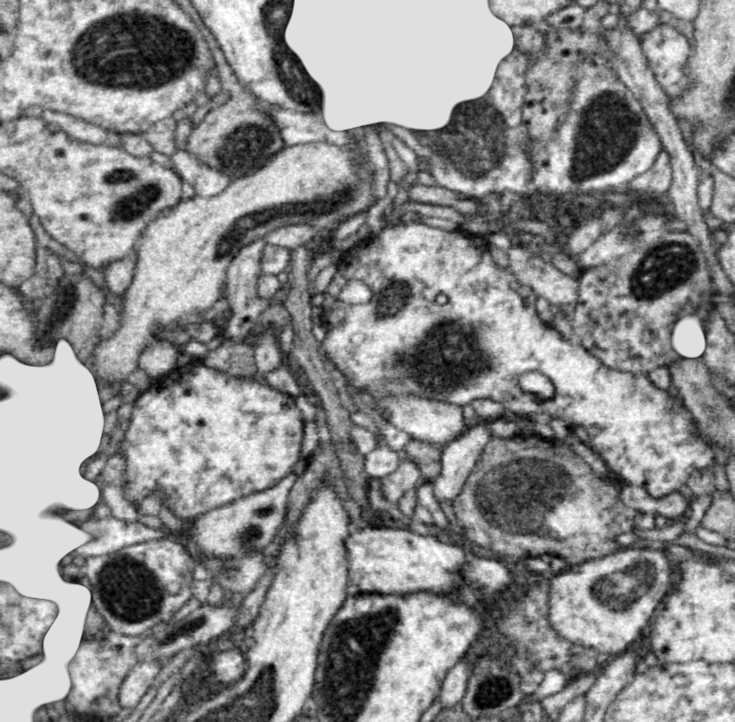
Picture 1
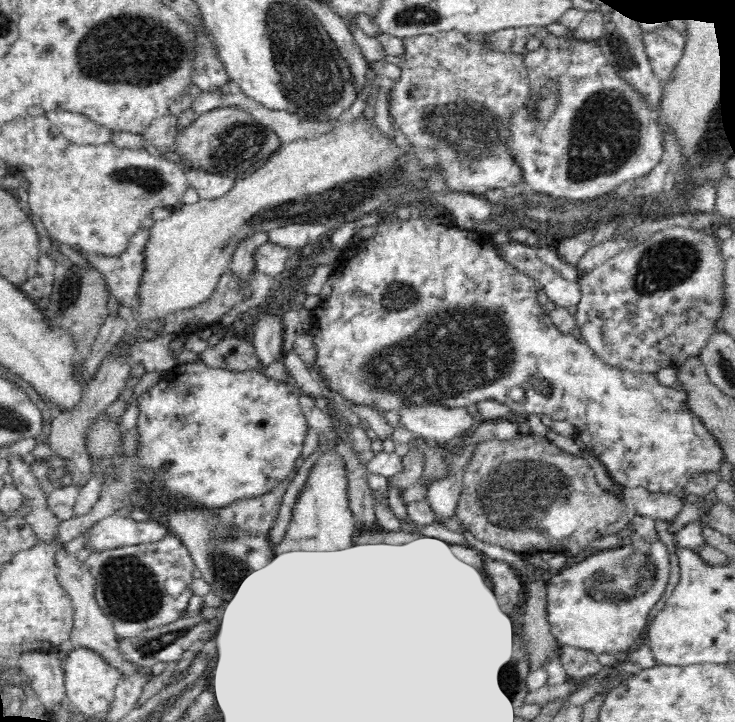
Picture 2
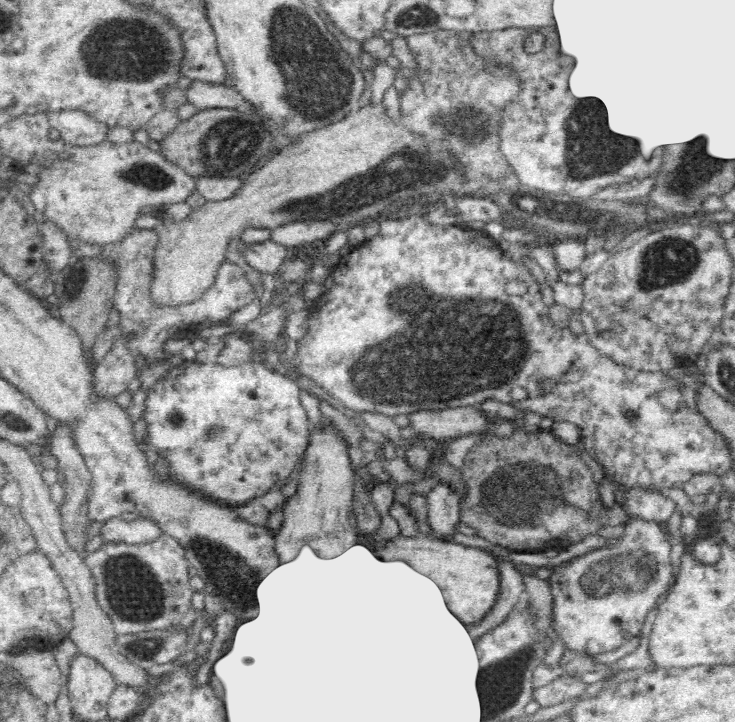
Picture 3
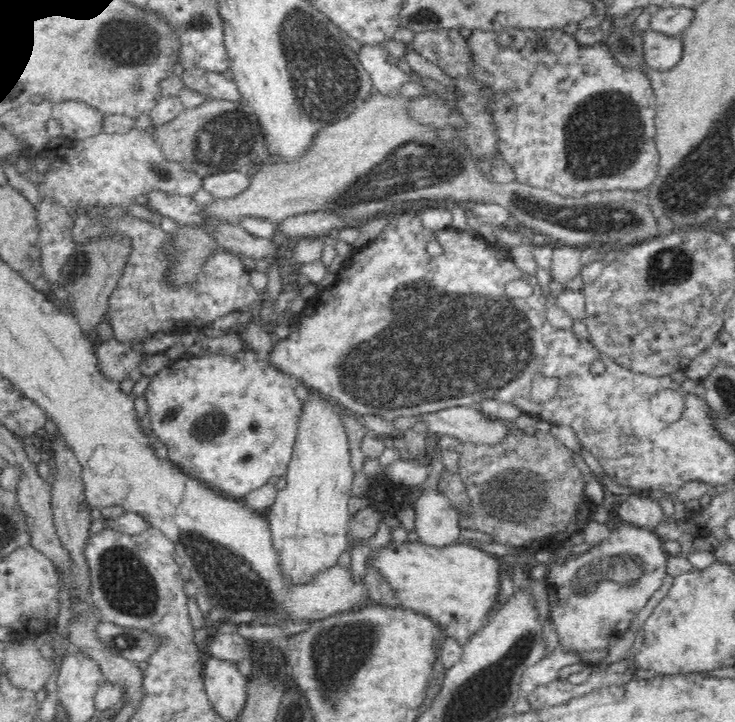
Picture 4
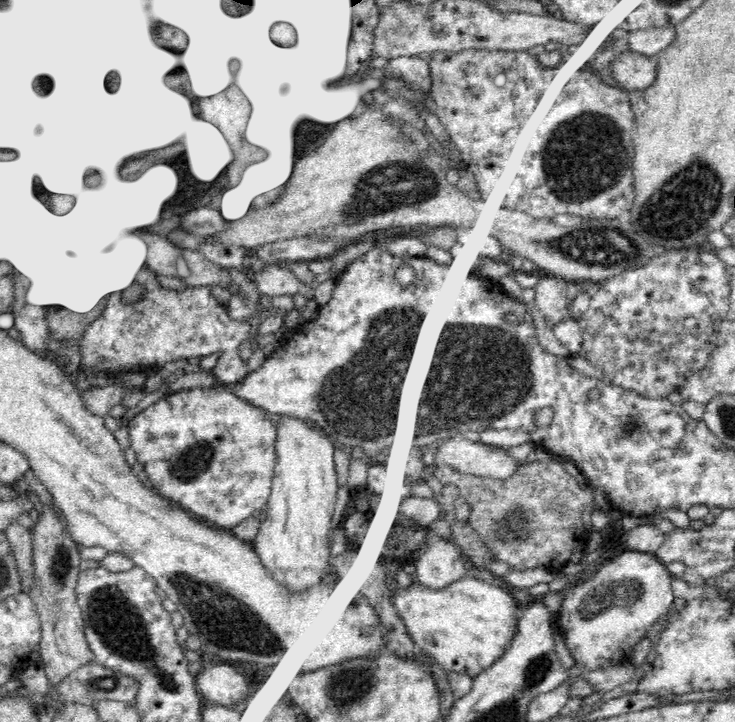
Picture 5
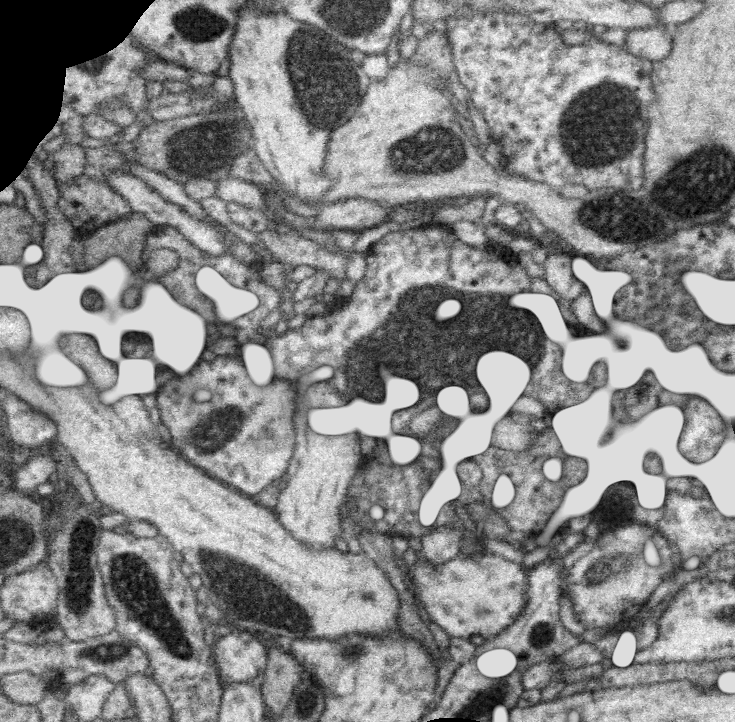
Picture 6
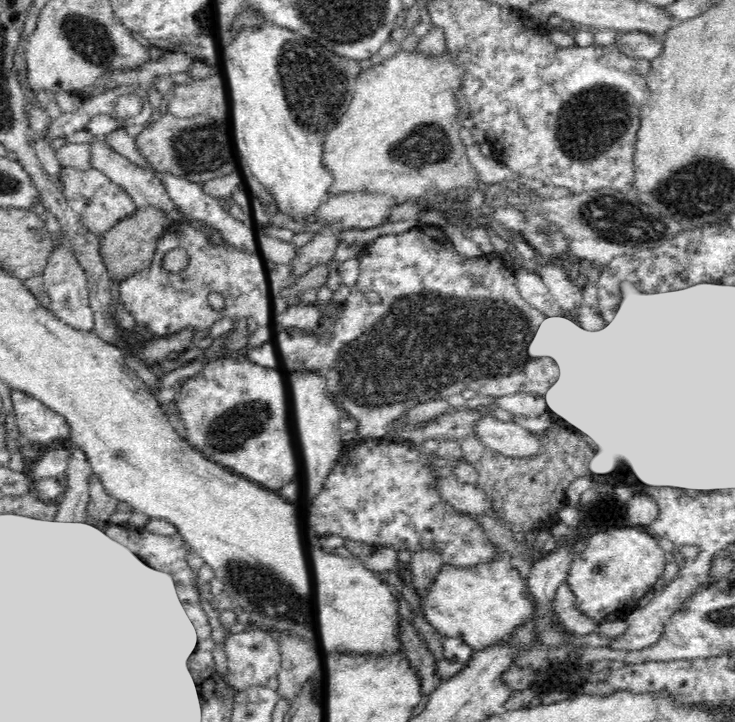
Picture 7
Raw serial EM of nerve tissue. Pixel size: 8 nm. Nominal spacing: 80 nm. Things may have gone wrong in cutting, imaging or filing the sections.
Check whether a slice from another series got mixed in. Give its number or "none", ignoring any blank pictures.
none

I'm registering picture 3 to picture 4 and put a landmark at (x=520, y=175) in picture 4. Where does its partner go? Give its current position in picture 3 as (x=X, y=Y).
(x=519, y=173)

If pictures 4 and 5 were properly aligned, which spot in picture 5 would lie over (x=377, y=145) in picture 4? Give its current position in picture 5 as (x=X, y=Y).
(x=346, y=174)

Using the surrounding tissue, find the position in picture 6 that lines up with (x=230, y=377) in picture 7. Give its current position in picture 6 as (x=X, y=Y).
(x=214, y=380)

